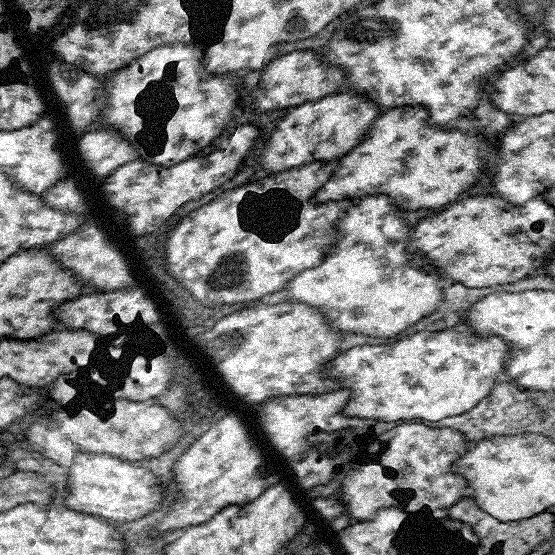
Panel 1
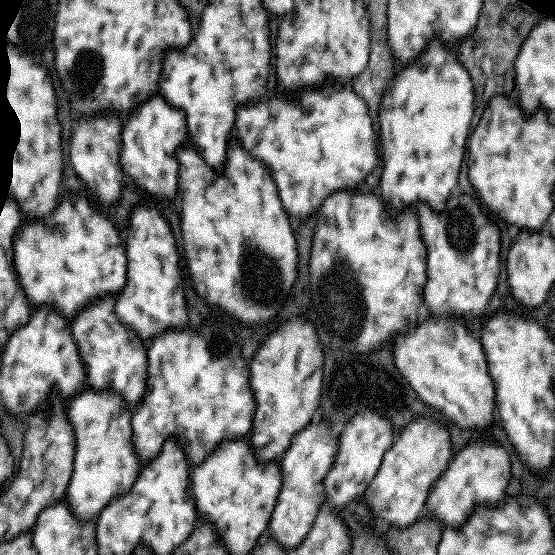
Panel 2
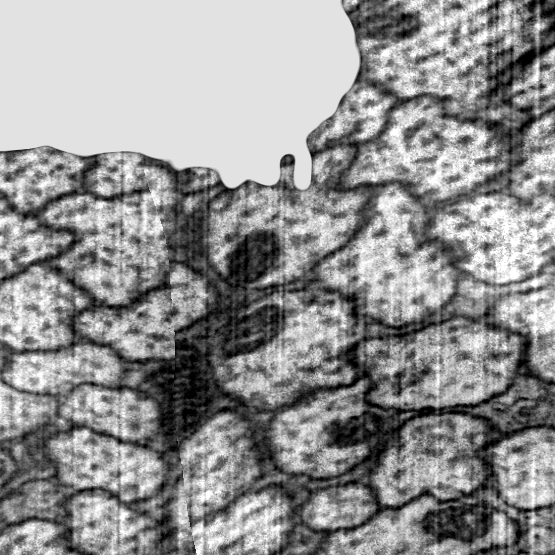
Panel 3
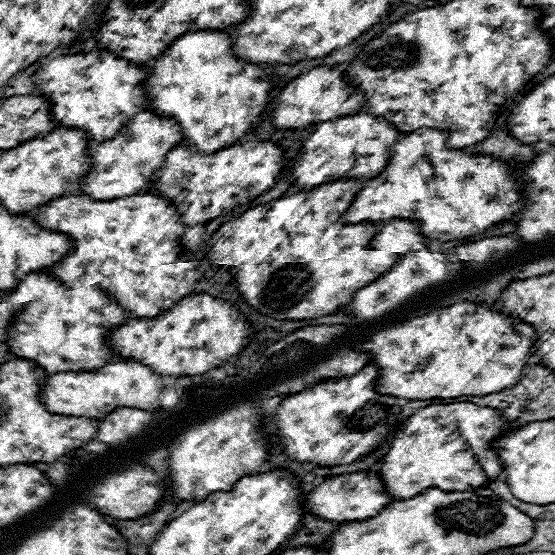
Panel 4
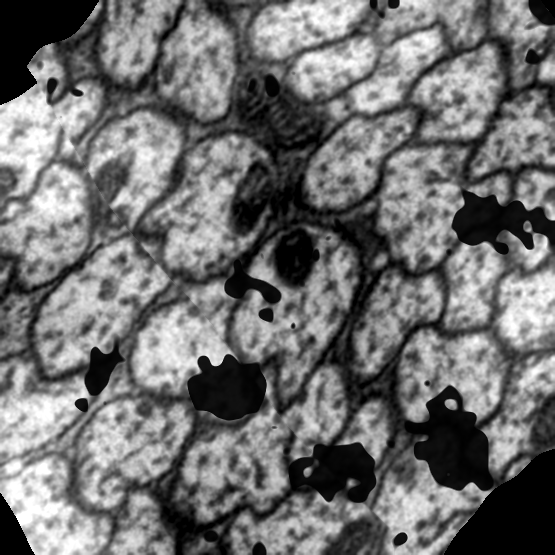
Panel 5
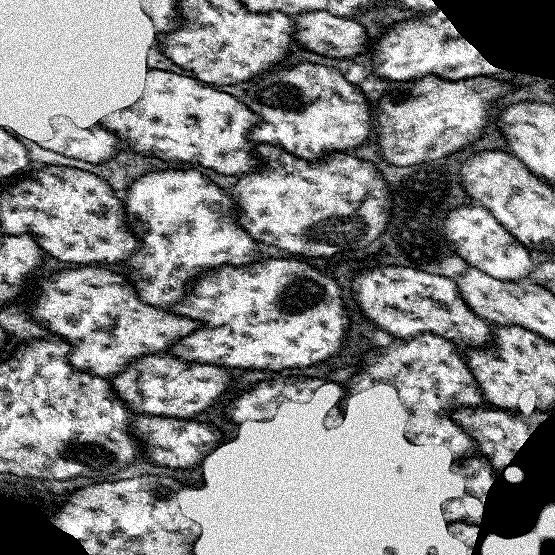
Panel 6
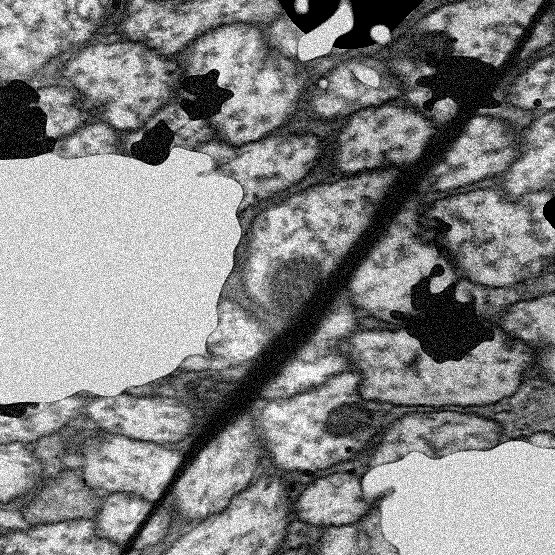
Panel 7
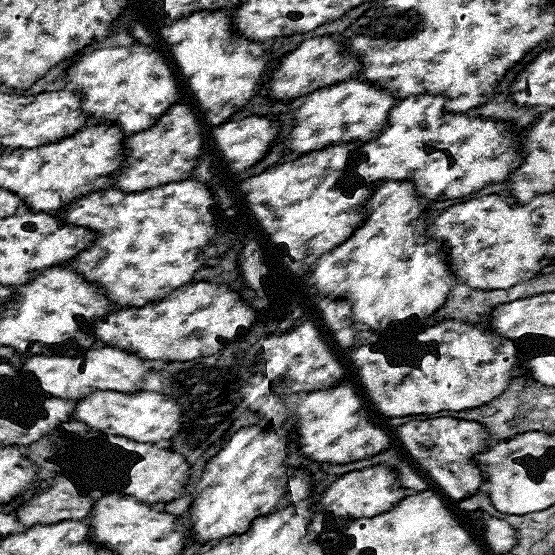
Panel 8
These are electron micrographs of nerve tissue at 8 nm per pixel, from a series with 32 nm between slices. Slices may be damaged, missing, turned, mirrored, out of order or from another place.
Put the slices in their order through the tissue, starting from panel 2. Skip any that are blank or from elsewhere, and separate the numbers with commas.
2, 7, 8, 4, 3, 5, 6, 1

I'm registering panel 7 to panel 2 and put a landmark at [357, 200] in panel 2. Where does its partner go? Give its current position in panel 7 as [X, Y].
[348, 310]

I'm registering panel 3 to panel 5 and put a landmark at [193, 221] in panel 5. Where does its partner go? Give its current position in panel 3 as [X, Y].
[308, 348]

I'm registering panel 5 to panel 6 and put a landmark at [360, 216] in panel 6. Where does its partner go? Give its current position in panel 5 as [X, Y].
[254, 166]

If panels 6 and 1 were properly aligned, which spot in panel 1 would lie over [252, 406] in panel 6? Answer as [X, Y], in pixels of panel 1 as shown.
[238, 146]

